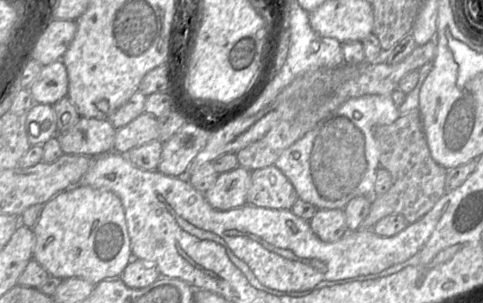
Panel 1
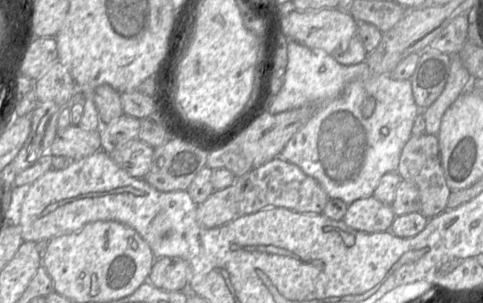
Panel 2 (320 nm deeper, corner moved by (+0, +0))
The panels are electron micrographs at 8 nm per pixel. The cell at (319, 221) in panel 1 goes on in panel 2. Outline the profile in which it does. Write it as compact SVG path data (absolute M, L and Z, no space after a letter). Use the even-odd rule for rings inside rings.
M371 196L350 204L342 221L356 231L375 233L389 231L395 217L391 206Z

